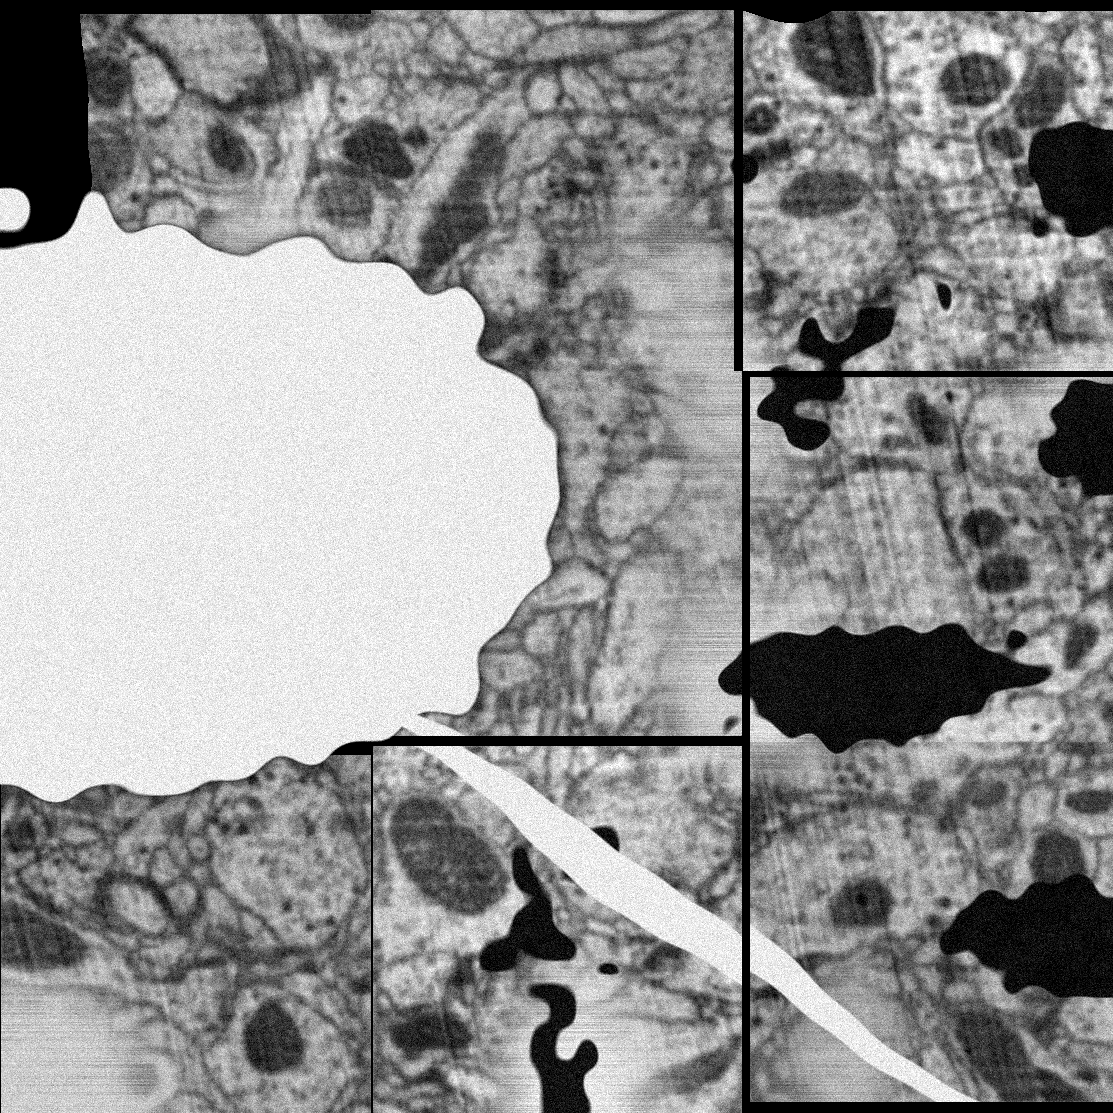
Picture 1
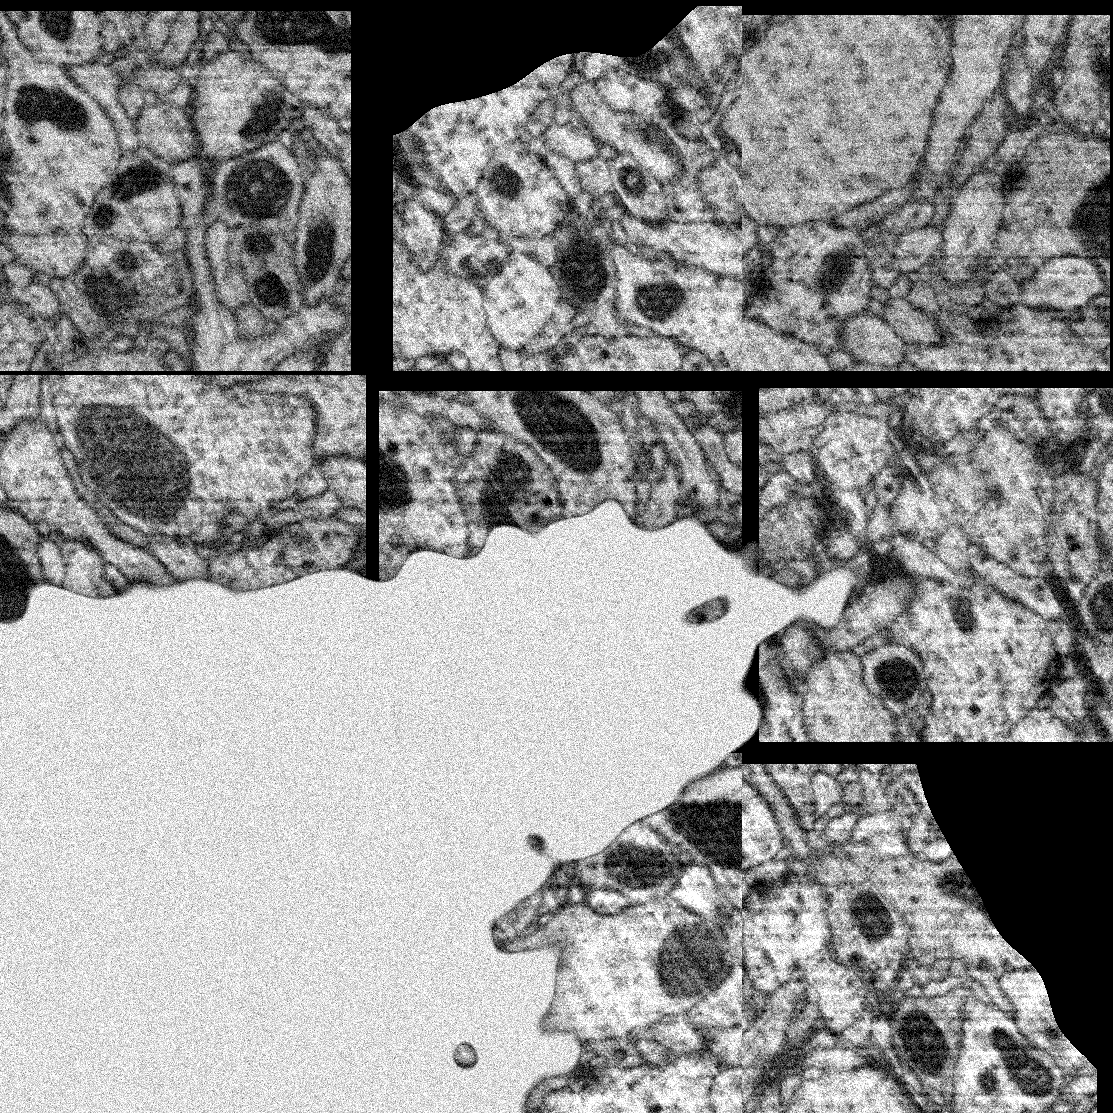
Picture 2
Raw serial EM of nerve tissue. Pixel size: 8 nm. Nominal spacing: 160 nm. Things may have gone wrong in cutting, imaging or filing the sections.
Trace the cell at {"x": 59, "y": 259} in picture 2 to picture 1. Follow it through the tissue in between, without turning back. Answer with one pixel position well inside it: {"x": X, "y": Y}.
{"x": 1036, "y": 807}

